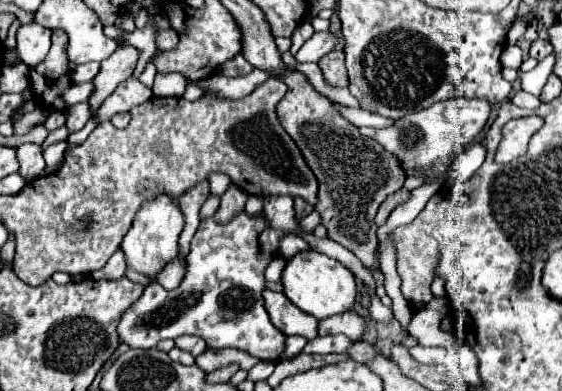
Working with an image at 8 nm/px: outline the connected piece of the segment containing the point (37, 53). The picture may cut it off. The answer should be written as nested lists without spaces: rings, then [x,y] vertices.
[[[33,22],[25,24],[17,32],[17,56],[27,66],[37,66],[43,62],[51,46],[51,30]]]

